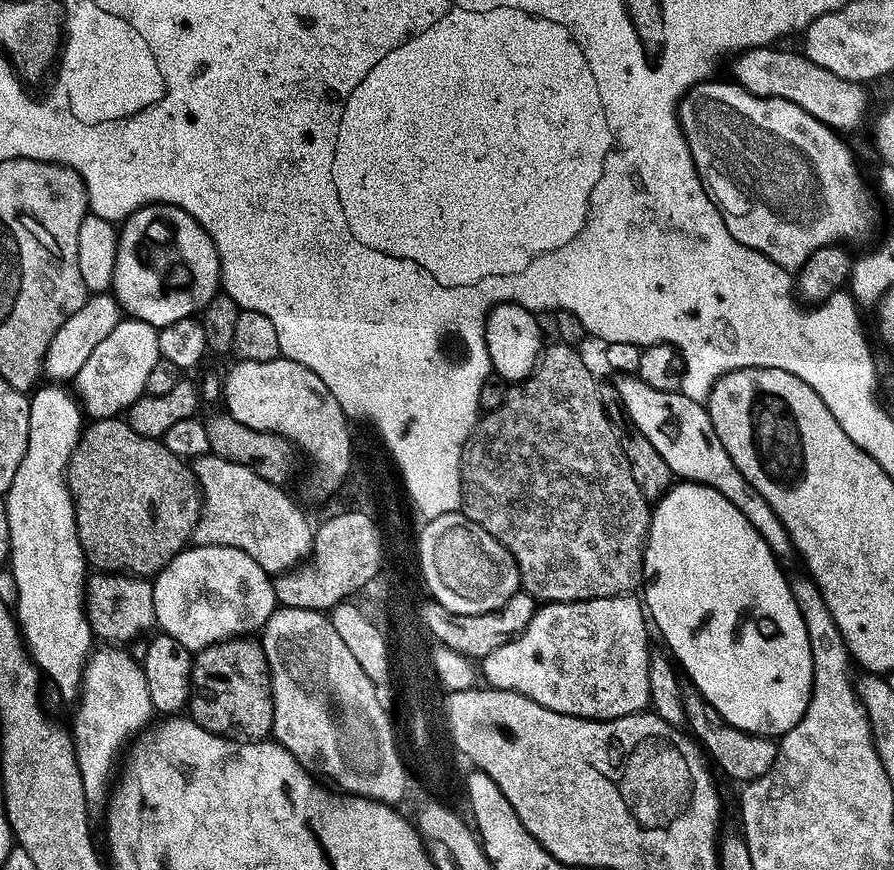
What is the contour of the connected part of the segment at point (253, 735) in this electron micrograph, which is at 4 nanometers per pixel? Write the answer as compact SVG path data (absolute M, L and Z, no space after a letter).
M235 638L223 640L197 651L192 662L191 696L186 708L191 719L206 730L217 732L219 736L239 738L244 742L265 739L272 731L274 702L272 701L272 675L268 669L263 643L256 638Z

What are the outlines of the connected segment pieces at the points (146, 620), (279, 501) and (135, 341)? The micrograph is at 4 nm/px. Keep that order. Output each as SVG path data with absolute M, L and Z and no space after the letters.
M101 570L92 575L89 575L86 580L86 607L88 621L92 624L92 631L97 637L102 636L106 639L103 641L114 646L128 646L131 640L138 639L143 632L148 632L151 628L153 631L157 627L153 581L151 579Z
M211 454L196 457L194 471L200 479L204 507L192 531L193 545L213 544L245 551L269 574L291 572L309 559L314 524L284 493L285 489L281 485L266 482L266 478L250 470L250 466L242 466Z
M122 318L78 370L74 392L83 411L92 420L111 420L127 413L130 405L145 395L146 382L161 359L158 329L141 320Z

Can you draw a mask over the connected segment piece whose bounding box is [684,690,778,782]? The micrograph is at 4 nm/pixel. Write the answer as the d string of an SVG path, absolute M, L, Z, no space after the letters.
M695 690L684 693L684 718L687 729L706 753L707 759L717 769L720 767L730 779L740 780L739 782L757 780L774 766L778 747L775 739L753 736L751 732L743 732L730 726L724 721L722 714L718 714L718 710L714 710L714 706L710 706L710 702L706 702L706 698L702 698Z

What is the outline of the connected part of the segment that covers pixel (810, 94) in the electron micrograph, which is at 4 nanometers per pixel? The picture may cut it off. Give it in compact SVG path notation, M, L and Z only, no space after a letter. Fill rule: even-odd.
M765 46L741 51L732 64L731 79L750 94L755 96L777 96L786 102L794 102L802 106L814 118L827 124L829 128L845 130L856 128L864 116L864 107L868 104L868 96L864 93L863 83L838 78L838 74L830 74L830 70L822 70L822 66L814 66L799 51L779 52L779 47Z

